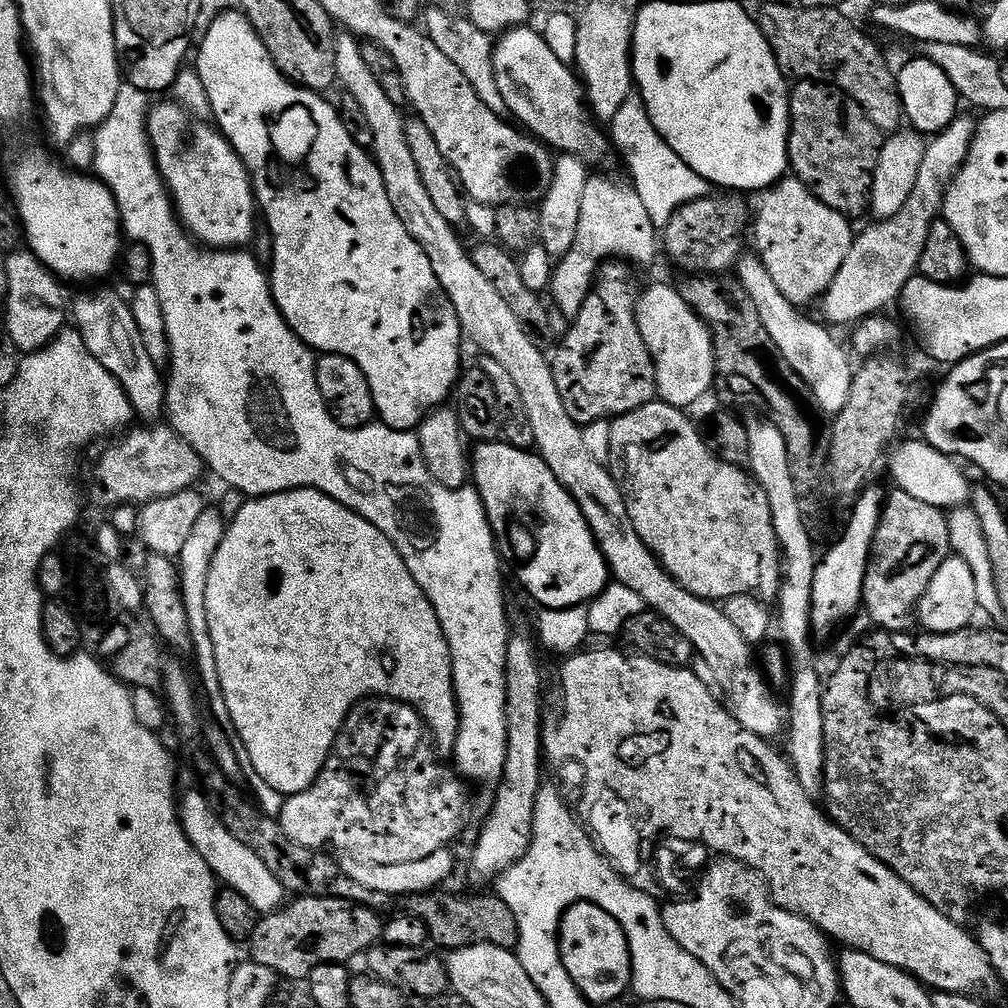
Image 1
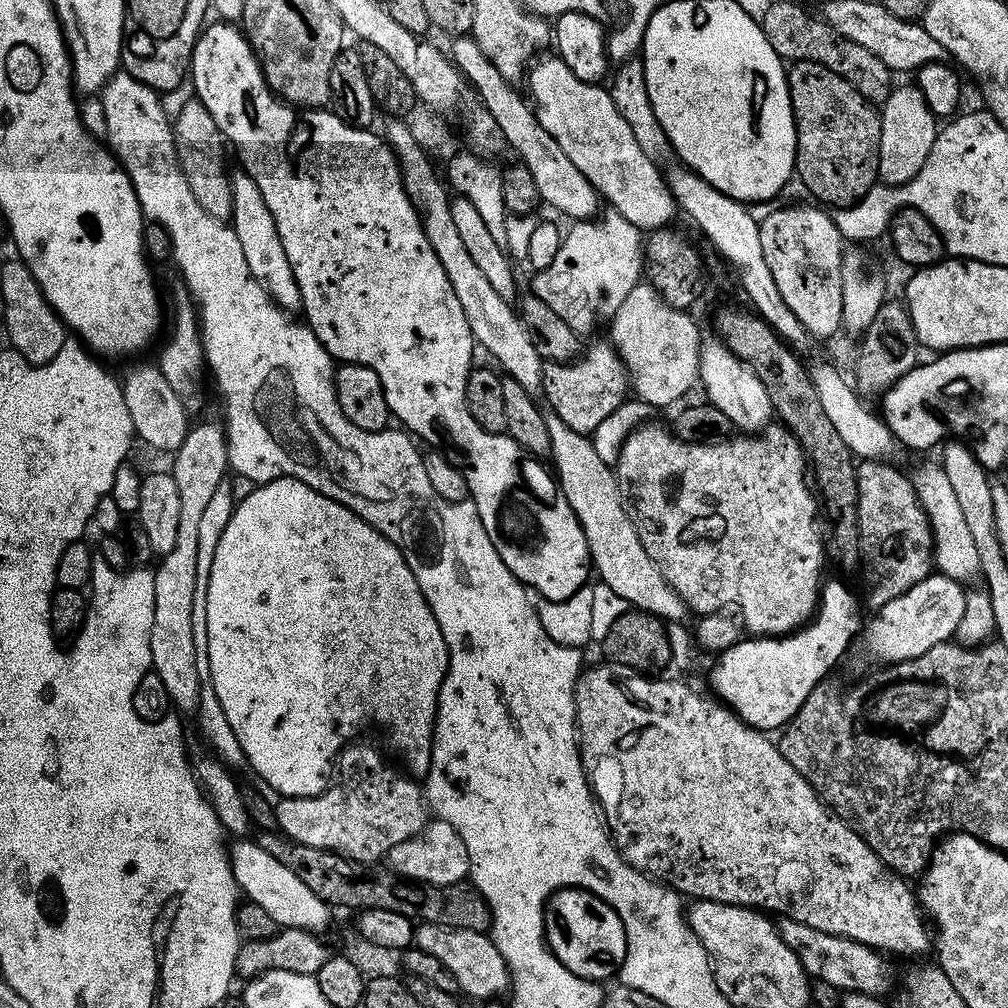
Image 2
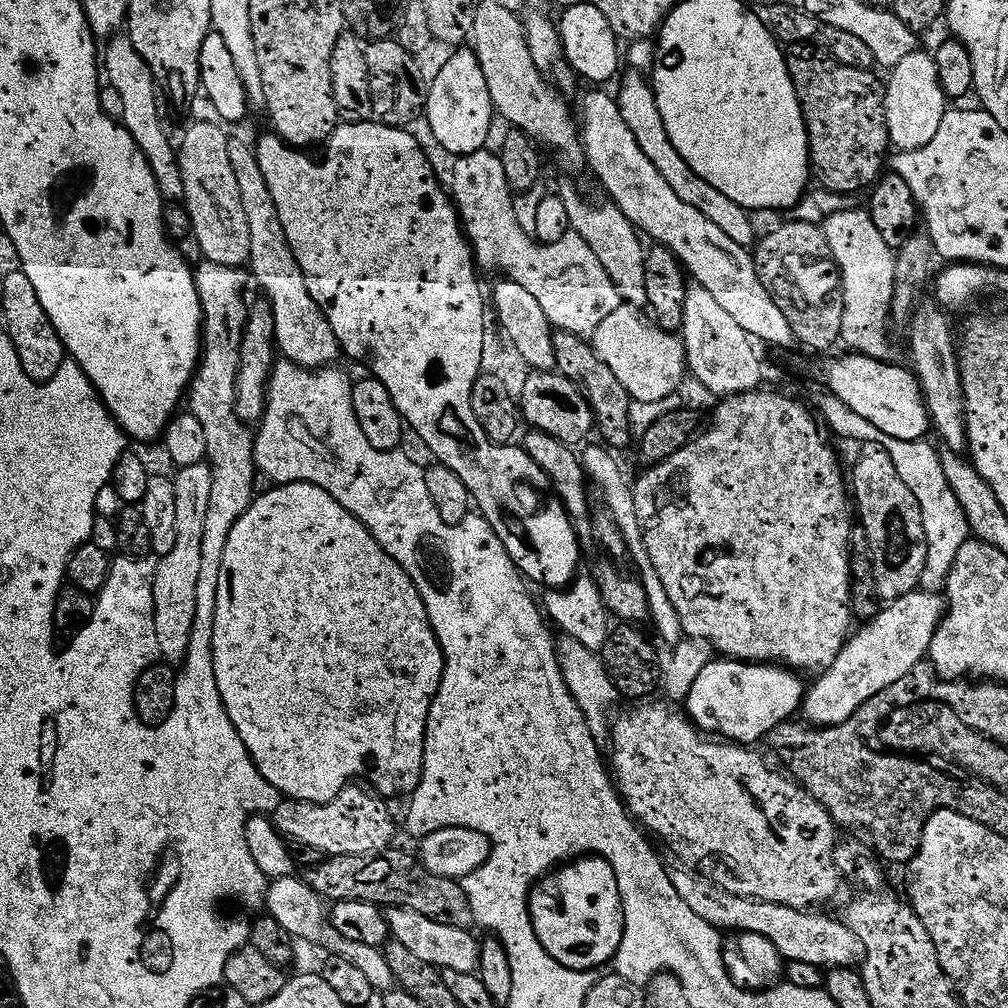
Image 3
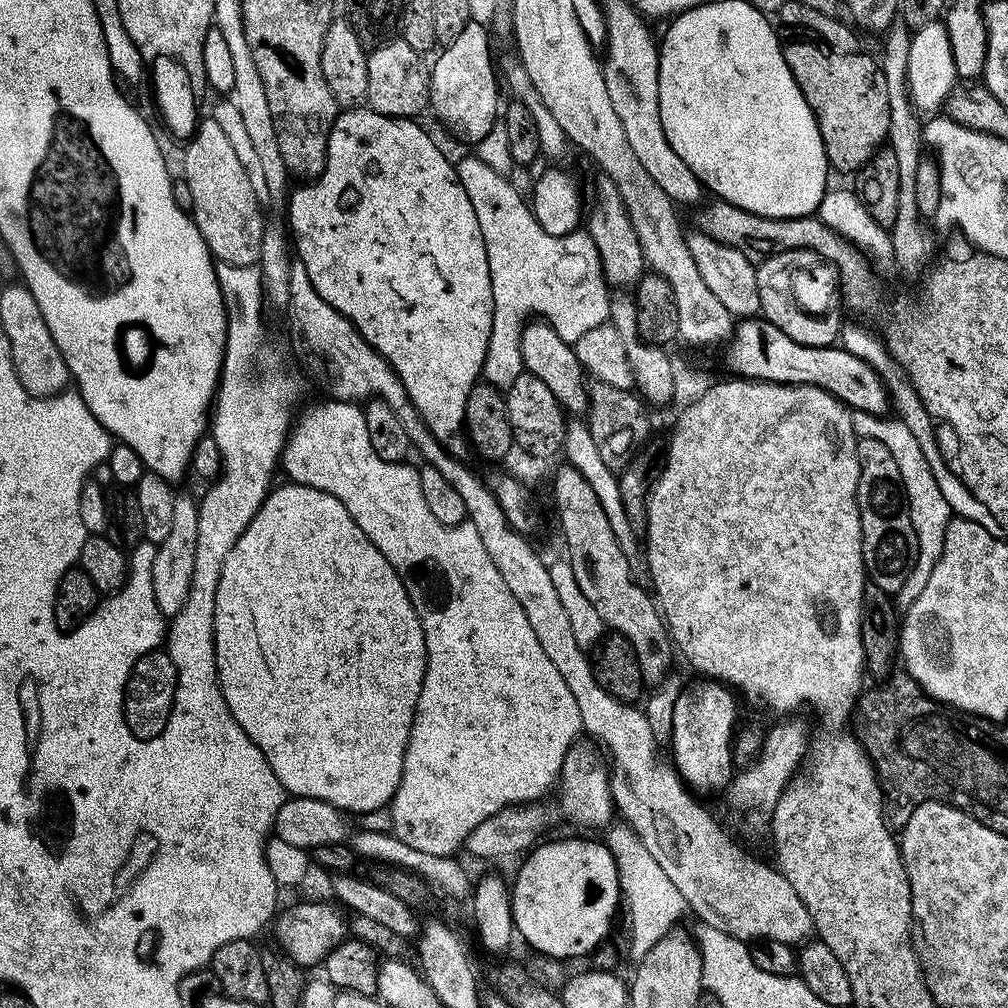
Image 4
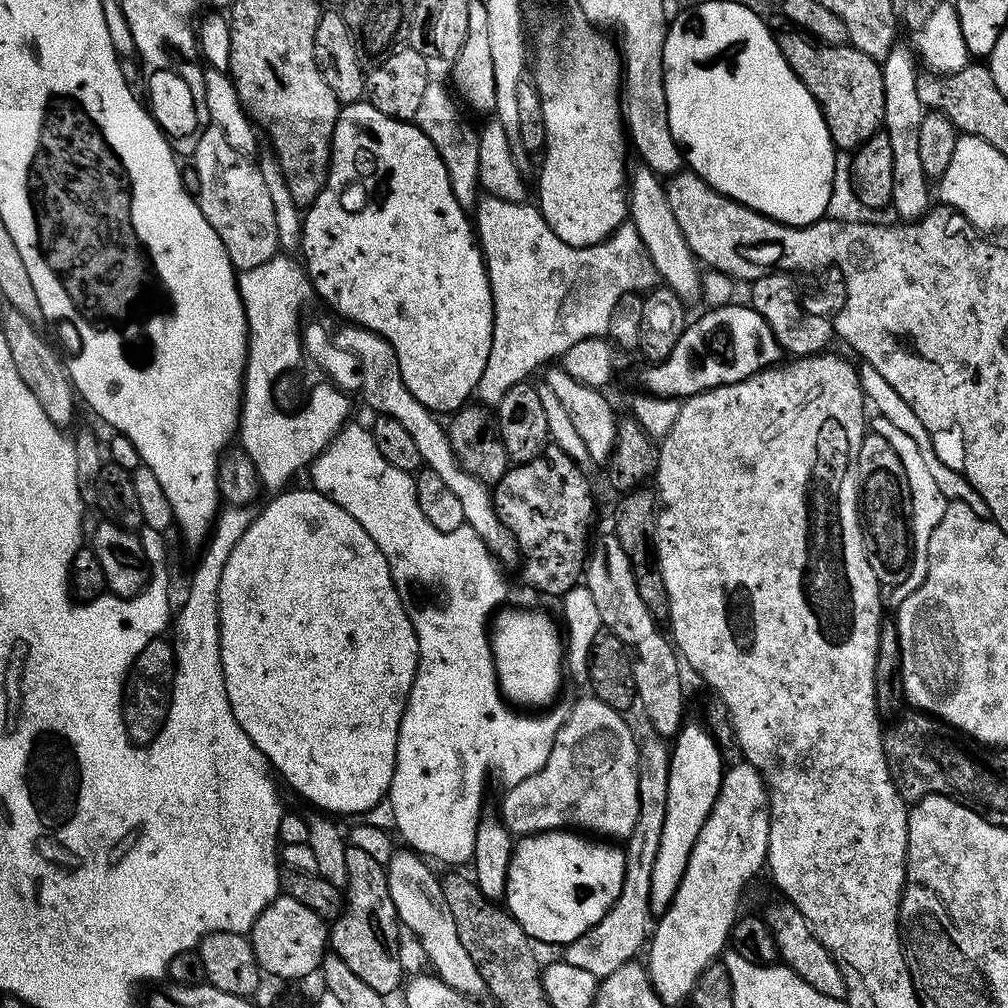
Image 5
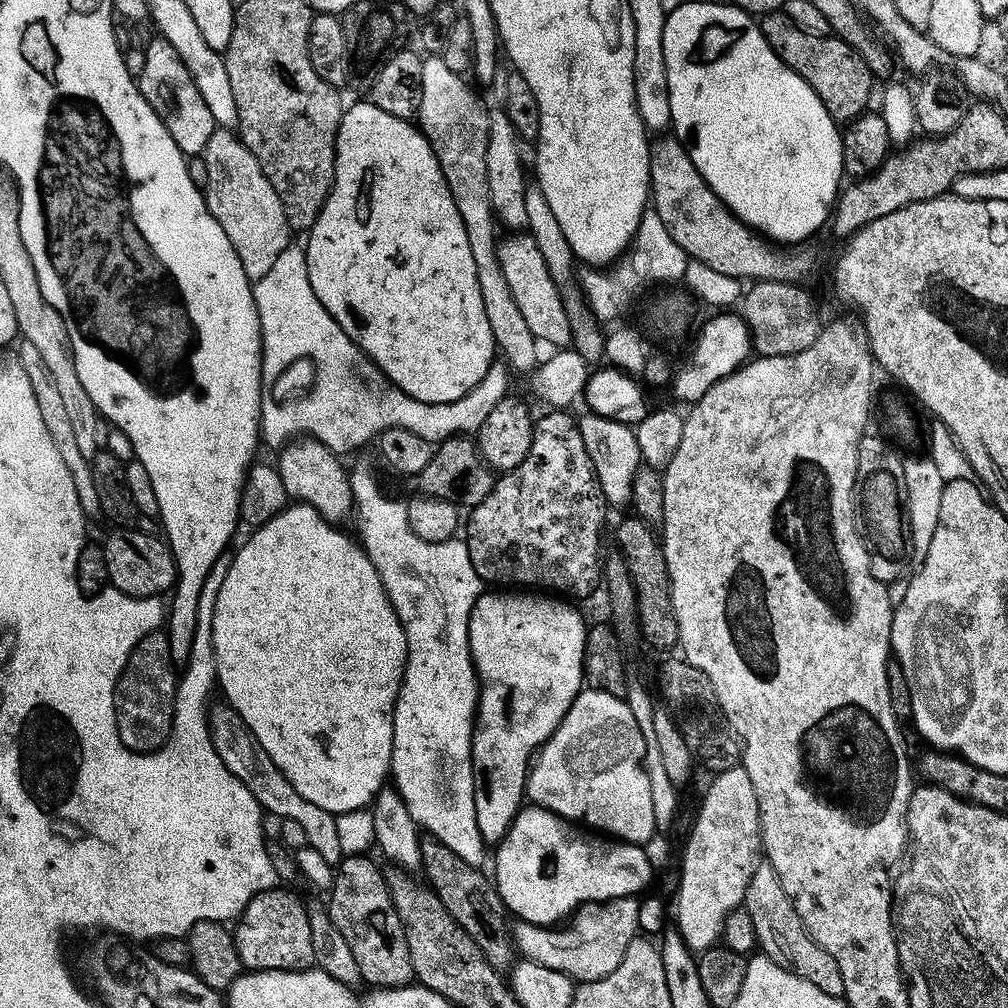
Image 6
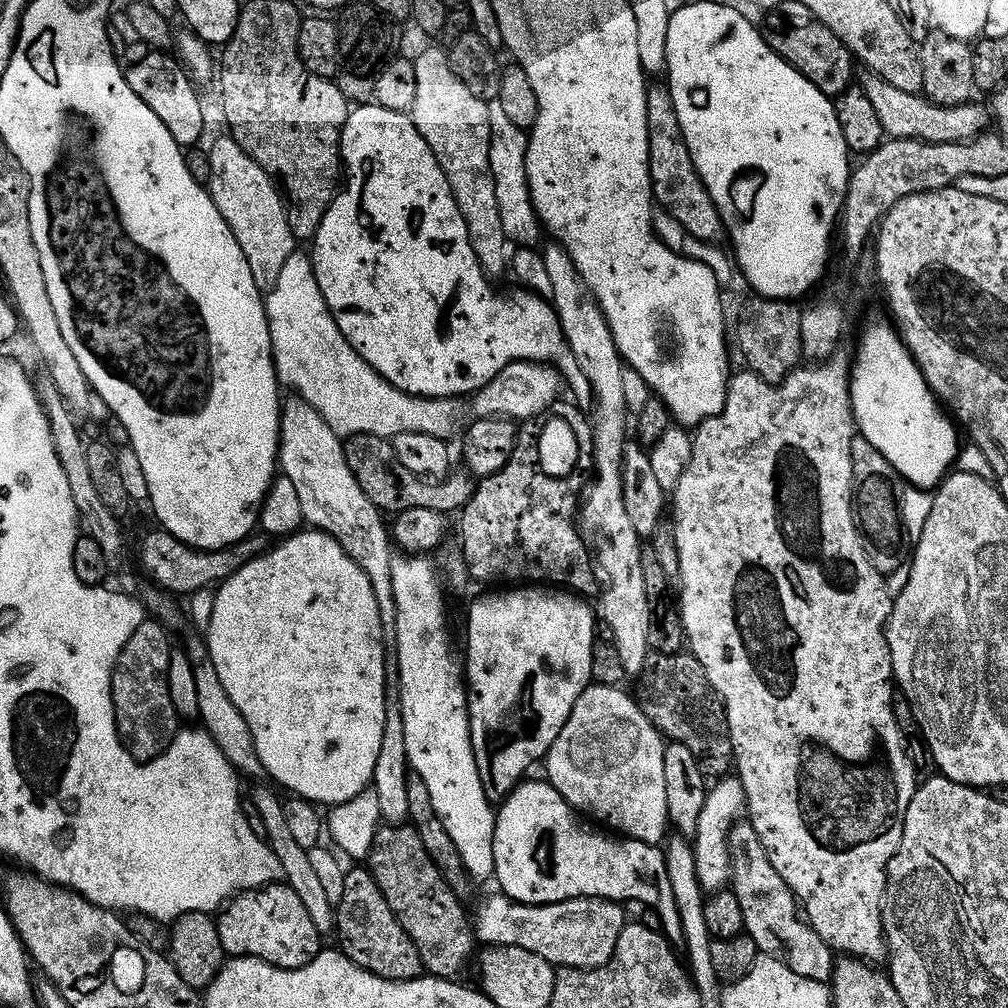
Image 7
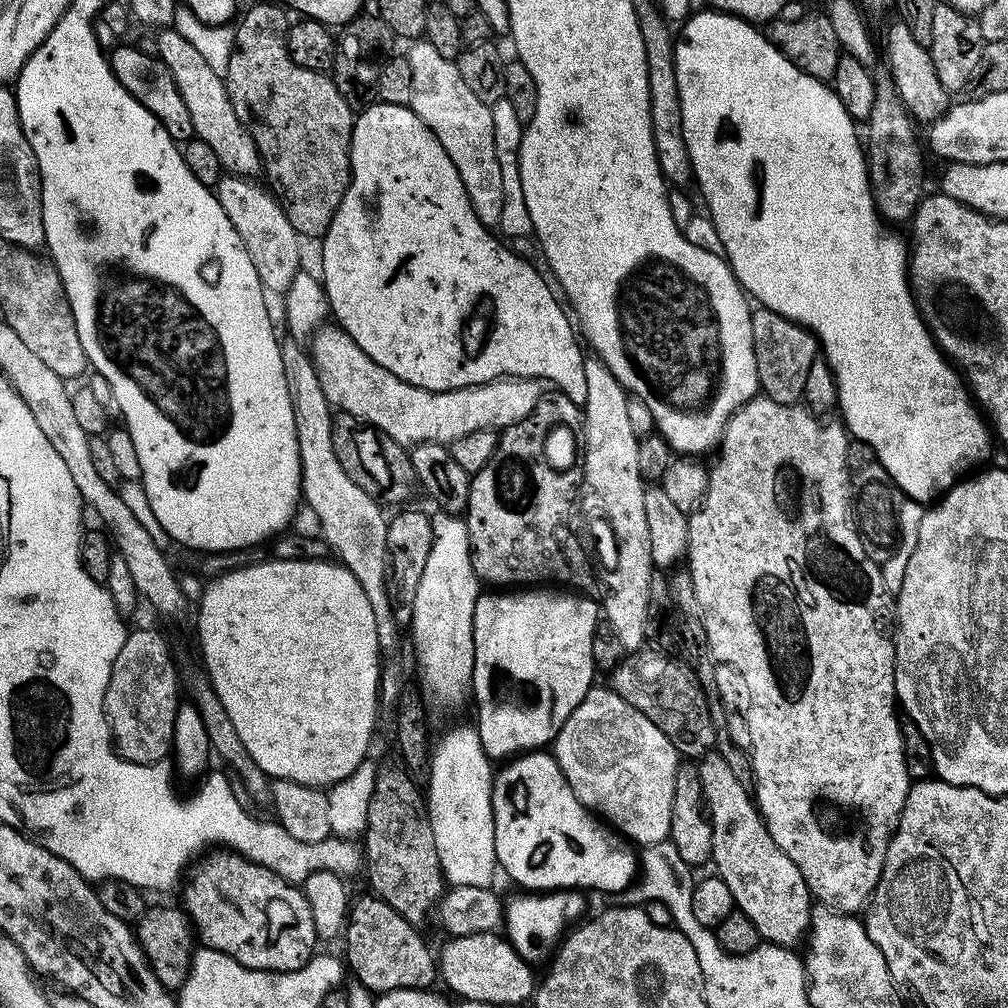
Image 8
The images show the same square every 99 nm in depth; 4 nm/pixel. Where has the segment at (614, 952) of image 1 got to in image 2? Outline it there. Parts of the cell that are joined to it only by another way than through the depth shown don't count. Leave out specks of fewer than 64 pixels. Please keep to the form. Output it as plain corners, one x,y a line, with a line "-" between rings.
561,888
551,896
544,910
544,935
547,937
549,949
557,956
558,962
562,962
567,970
582,979
607,982
606,980
611,976
615,977
620,967
624,965
628,943
618,914
601,896
596,896
584,888

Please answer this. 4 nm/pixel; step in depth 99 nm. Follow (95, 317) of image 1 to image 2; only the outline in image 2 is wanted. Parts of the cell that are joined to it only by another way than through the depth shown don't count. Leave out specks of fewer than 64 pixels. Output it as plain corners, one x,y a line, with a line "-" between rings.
155,363
134,365
122,376
122,387
126,410
130,410
130,422
134,422
136,436
160,452
176,453
186,442
190,414
182,406
182,402
178,402
178,394
170,390
170,382
162,378
159,367

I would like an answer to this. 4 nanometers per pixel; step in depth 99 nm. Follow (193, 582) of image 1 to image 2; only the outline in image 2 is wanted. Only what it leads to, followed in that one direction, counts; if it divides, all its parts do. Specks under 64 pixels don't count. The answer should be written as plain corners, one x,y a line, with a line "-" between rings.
227,483
218,486
218,490
214,490
214,495
210,498
210,503
206,505
202,519
198,521
198,575
196,585
194,585
194,618
192,625
194,626
194,654
196,669
198,669
198,682
200,683
200,706
198,709
198,717
200,716
200,728
204,731
207,747
225,765
245,763
244,751
242,746
238,746
238,738
234,734
234,730
230,730
230,722
226,722
226,714
222,710
222,706
218,702
218,698
212,689
212,679
210,678
210,658
208,657
208,639
206,638
206,586
210,582
210,566
214,566
214,550
218,550
218,542
222,538
223,532
226,531
226,522
230,522
232,510
234,507
234,499
232,500
232,492
228,489

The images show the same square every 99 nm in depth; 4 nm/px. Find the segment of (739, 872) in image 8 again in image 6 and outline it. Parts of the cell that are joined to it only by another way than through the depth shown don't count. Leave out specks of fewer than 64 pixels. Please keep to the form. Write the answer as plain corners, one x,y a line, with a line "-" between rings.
757,863
750,886
746,886
742,907
750,914
750,922
754,922
756,943
767,959
810,982
817,992
825,992
833,998
843,997
842,970
838,970
838,962
834,962
831,954
805,930
802,918
798,918
798,910
794,910
786,890
782,890
782,882
778,882
778,874
774,874
768,863

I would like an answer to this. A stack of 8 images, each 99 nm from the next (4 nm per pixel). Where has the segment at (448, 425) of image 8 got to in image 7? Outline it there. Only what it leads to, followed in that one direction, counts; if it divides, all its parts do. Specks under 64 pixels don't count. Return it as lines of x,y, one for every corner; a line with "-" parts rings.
516,360
507,364
486,386
482,386
471,397
472,416
507,416
509,420
527,422
534,416
545,415
557,403
562,377
555,368
544,362

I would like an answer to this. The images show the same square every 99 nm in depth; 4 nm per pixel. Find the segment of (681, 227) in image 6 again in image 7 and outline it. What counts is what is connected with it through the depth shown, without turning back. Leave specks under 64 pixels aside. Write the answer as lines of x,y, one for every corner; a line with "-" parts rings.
649,87
646,116
649,134
649,176
652,179
655,203
659,207
661,204
667,215
677,219
685,228
687,235
707,241
719,241
720,234
722,236
720,212
690,158
682,126
678,126
678,114
674,110
672,93
667,87

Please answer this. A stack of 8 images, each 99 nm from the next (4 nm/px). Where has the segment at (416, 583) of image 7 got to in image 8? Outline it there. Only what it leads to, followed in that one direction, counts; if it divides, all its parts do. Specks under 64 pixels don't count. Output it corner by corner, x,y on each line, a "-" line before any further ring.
475,727
468,728
452,728
440,741
435,741
434,747
430,752
430,771
428,773
428,782
426,785
426,803
428,805
428,818
430,826
433,827
434,841
438,850
438,858
441,862
441,870
444,872
444,879
451,887
458,886
482,886
483,888
492,888
496,872
498,876
498,865
496,863
496,851
494,850
494,814
492,813
492,782
494,779
494,764
488,759
488,755
484,752
484,747
480,741
480,735

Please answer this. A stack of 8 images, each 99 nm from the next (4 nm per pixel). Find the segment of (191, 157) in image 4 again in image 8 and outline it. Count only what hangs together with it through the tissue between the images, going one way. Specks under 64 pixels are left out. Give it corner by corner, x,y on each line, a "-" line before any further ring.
224,174
219,177
214,191
222,210
226,210
226,218
238,230
238,238
242,246
250,254
250,262
254,262
254,270
258,270
260,283
265,293
280,292
286,294
294,282
294,278
302,271
300,264
301,237
290,226
290,218
286,218
283,206
263,183
255,184
255,179
235,174

